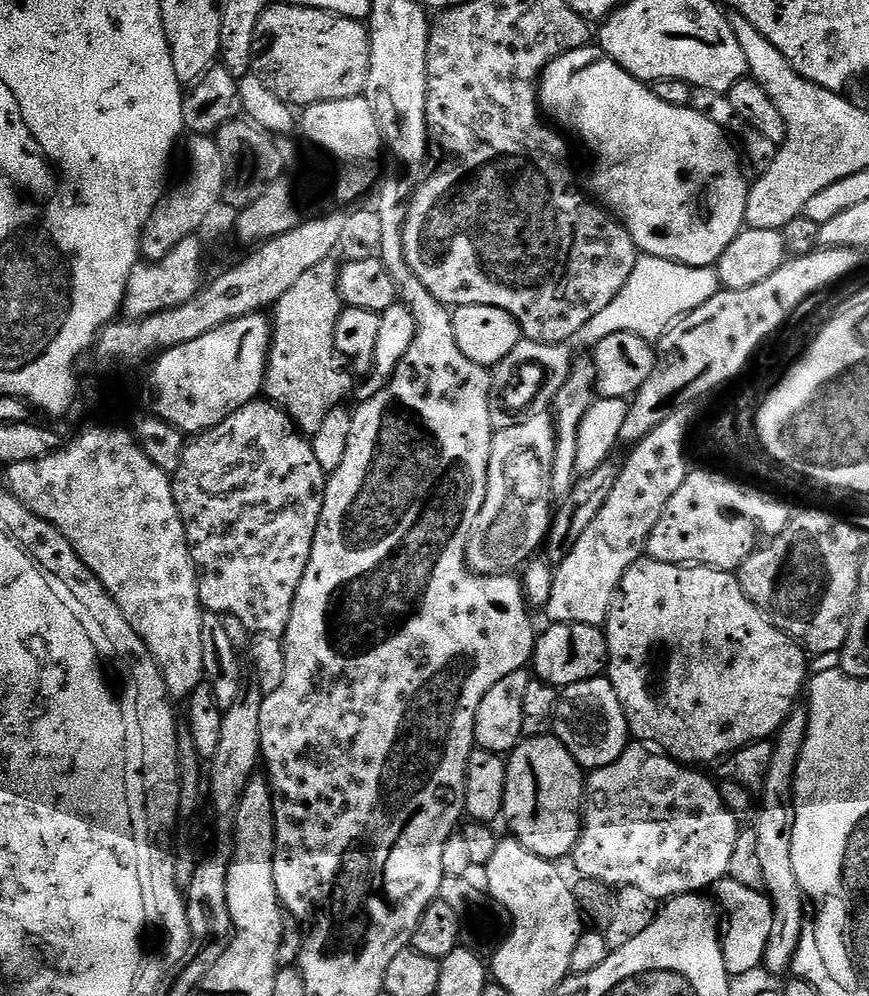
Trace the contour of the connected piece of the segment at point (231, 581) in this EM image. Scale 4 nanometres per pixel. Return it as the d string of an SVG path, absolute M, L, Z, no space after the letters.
M260 402L247 404L218 426L193 435L184 445L178 470L170 476L196 567L201 608L220 618L238 618L249 633L277 638L283 637L290 622L294 598L310 562L326 483L311 443L299 431L291 431L264 432L263 406Z

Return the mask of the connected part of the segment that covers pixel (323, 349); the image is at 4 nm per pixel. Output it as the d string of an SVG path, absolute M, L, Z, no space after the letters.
M335 259L318 262L282 294L282 298L275 304L272 321L272 349L268 352L268 369L264 375L263 395L269 396L290 419L295 427L305 437L311 438L326 422L330 410L341 407L347 396L351 397L354 392L352 376L344 372L341 357L336 351L336 323L342 311L340 299L340 268Z

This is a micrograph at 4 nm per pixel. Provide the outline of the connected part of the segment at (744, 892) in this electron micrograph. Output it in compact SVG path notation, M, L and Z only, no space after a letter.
M730 879L719 880L714 885L715 903L722 913L722 935L720 949L724 952L724 961L729 977L748 976L764 963L766 942L772 929L772 901L763 891L747 888L740 882Z

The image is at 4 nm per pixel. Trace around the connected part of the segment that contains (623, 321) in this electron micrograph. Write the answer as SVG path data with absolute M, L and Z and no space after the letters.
M641 255L634 266L634 274L630 274L626 286L618 290L618 298L614 298L606 310L594 314L594 318L582 326L579 343L595 346L602 342L602 338L610 338L610 334L619 332L633 332L650 342L659 341L676 321L702 306L702 302L710 302L710 298L714 298L721 288L715 267L691 268L673 260Z

